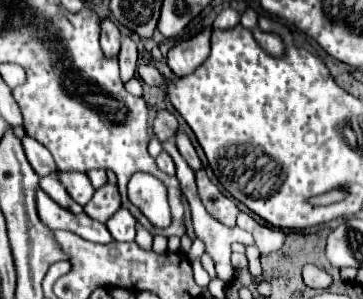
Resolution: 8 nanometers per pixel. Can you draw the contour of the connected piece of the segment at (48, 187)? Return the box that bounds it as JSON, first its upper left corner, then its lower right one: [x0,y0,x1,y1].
[41,174,83,212]

